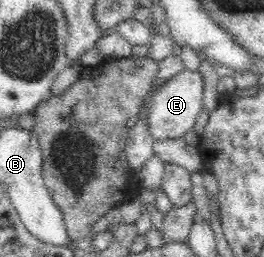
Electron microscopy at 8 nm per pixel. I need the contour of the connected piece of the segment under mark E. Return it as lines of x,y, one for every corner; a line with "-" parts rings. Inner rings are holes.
184,68
166,83
156,93
152,107
150,107
150,130
154,134
154,139
166,139
184,136
192,129
198,113
203,109
204,99
204,75
197,69
190,71

